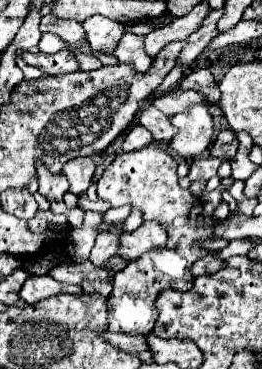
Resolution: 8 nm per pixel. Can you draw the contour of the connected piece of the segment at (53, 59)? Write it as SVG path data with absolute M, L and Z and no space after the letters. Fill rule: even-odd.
M69 49L59 51L59 54L22 54L23 61L30 66L39 68L44 75L58 76L69 74L79 69L75 54Z

